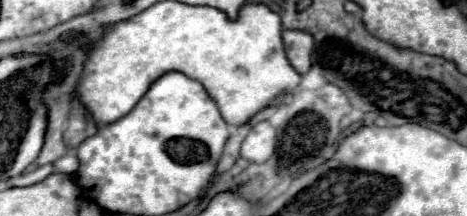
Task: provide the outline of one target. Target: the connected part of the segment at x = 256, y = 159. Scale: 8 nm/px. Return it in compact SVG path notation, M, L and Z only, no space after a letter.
M258 121L246 135L240 155L250 163L264 163L276 149L276 129L270 121Z

